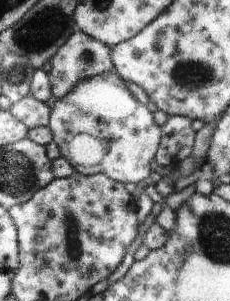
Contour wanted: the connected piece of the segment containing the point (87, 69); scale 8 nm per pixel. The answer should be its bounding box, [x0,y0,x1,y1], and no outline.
[49,31,115,99]

